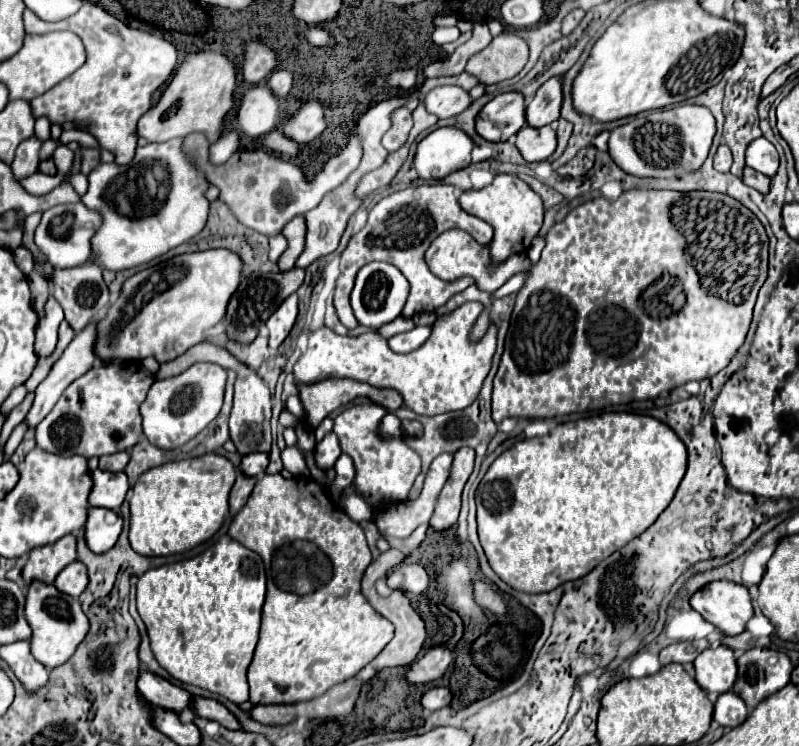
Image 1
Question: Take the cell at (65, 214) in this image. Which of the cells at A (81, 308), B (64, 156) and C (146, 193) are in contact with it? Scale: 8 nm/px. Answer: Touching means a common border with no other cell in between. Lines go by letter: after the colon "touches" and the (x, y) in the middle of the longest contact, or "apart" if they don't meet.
A: touches (71, 267)
B: apart
C: touches (96, 230)

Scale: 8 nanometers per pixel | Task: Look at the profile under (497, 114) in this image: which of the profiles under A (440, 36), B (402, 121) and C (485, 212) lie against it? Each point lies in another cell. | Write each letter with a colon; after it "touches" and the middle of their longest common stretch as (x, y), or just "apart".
A: apart
B: apart
C: apart

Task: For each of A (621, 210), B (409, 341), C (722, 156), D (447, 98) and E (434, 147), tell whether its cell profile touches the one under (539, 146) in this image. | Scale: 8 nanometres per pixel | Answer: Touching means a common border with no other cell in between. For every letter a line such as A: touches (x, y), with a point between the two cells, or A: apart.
A: apart
B: apart
C: apart
D: apart
E: apart

